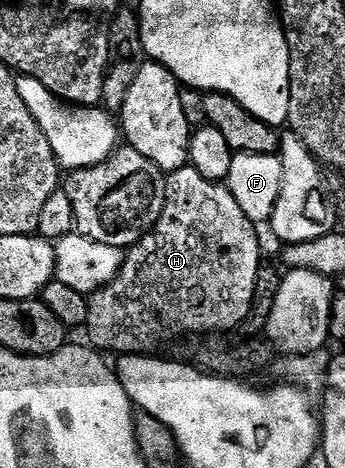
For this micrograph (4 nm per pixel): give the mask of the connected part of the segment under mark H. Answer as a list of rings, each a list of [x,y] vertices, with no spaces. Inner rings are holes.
[[[189,166],[169,173],[166,176],[166,205],[160,214],[160,218],[155,222],[153,229],[147,232],[137,244],[130,245],[122,261],[121,270],[105,286],[98,289],[97,292],[89,297],[88,318],[84,325],[84,332],[90,335],[91,341],[89,340],[89,343],[103,353],[150,354],[155,351],[153,348],[158,348],[161,344],[166,344],[169,340],[176,339],[177,336],[190,336],[189,338],[194,338],[199,334],[226,334],[231,331],[229,328],[234,328],[237,324],[238,327],[245,325],[248,314],[252,310],[258,269],[264,263],[262,244],[258,241],[258,232],[259,229],[246,217],[244,210],[240,210],[236,198],[232,198],[232,194],[225,183],[204,178],[204,174],[200,174]]]

